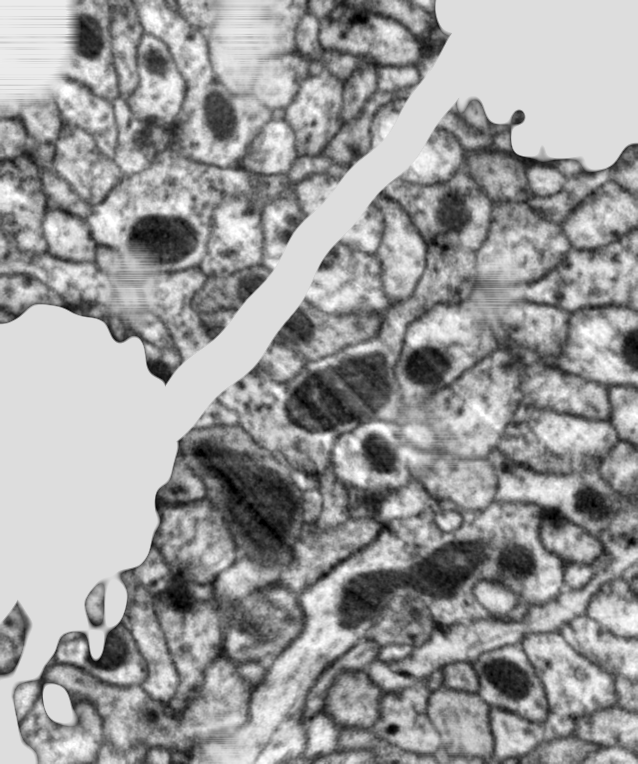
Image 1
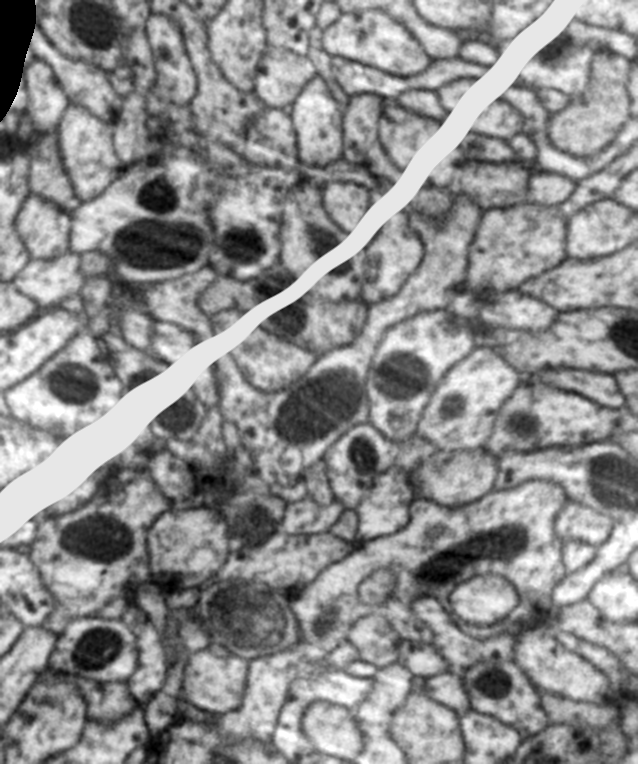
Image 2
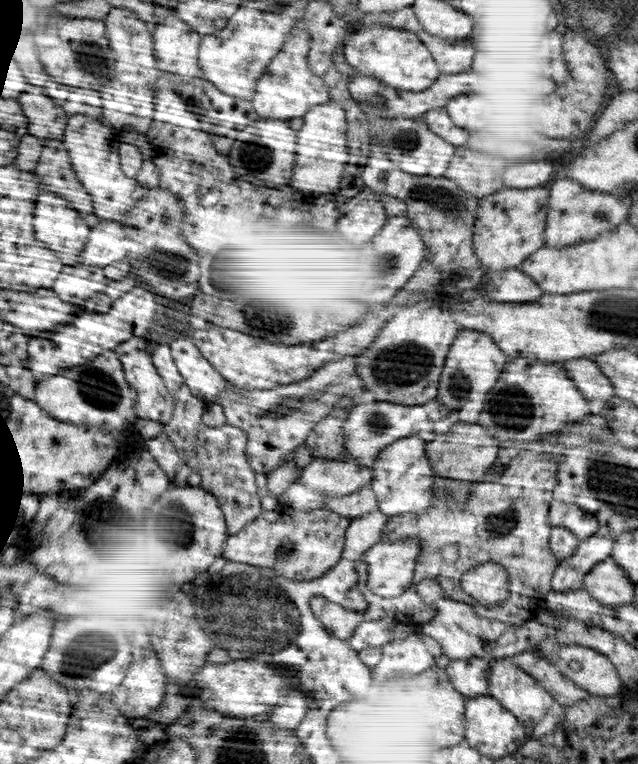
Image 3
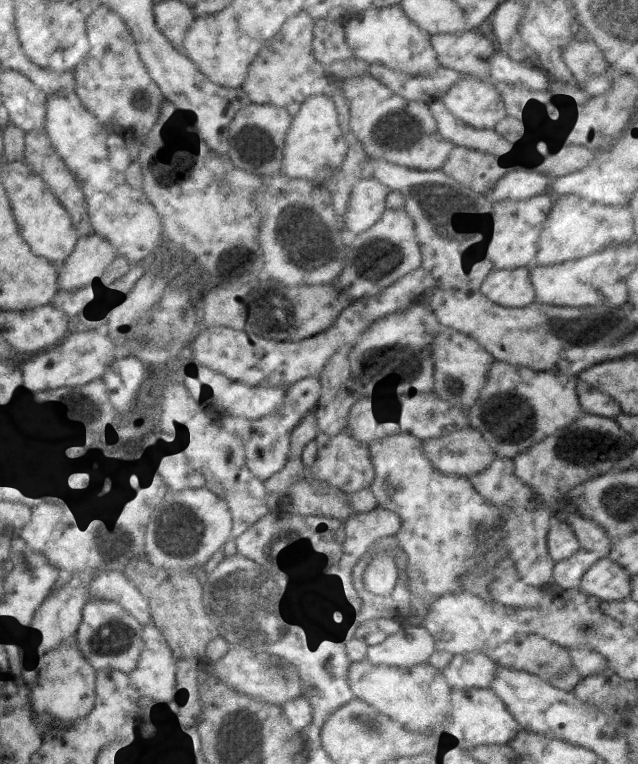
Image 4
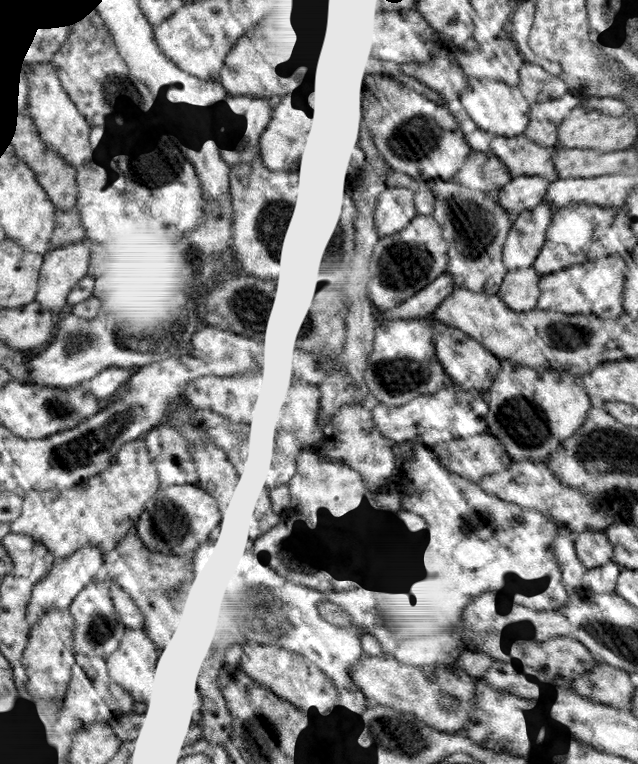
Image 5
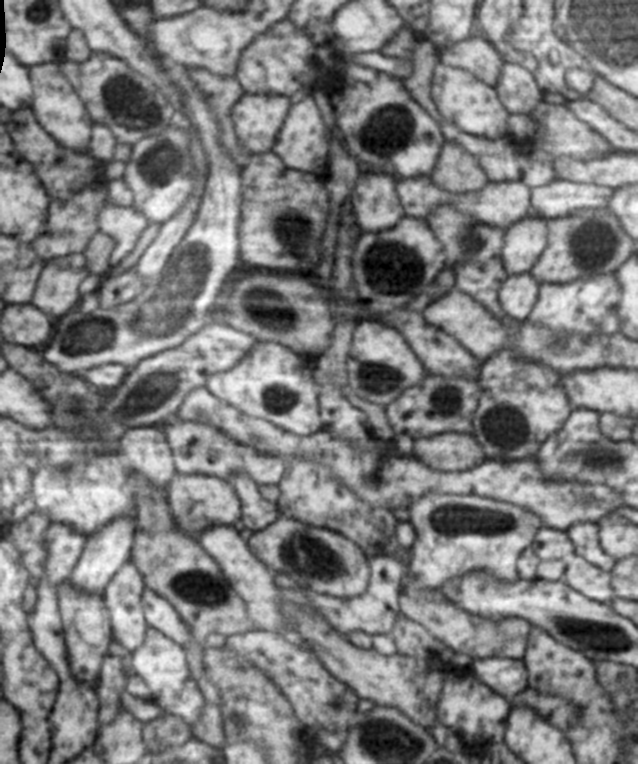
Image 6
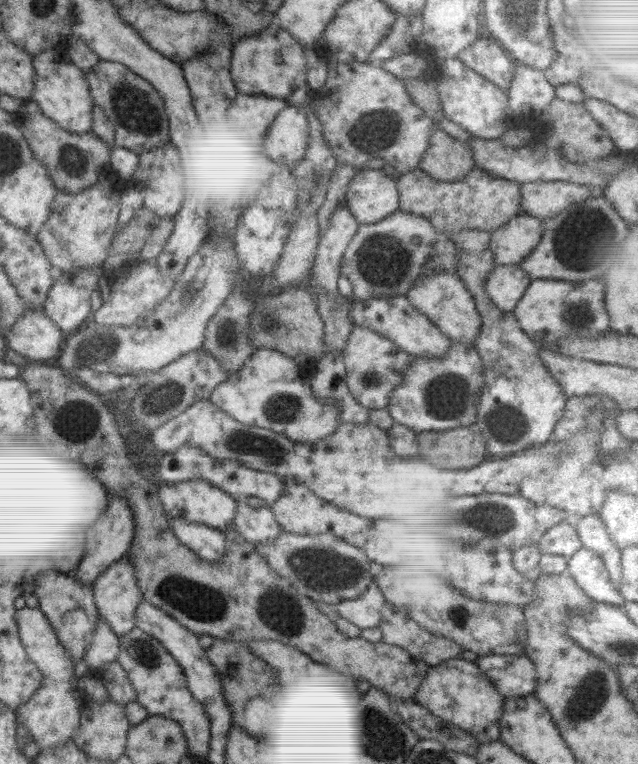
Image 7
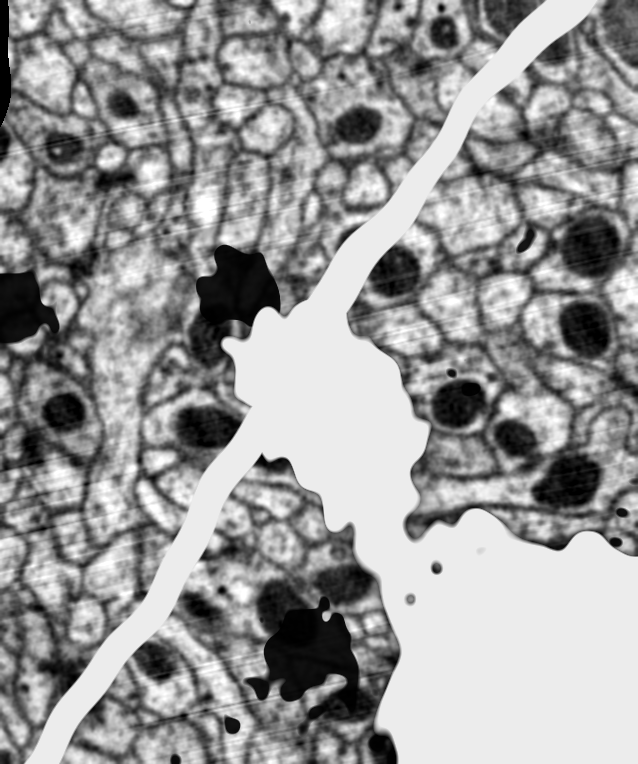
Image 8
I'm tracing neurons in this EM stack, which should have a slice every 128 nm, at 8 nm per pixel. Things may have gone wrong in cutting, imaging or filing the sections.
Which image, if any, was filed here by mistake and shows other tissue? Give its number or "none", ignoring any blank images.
none

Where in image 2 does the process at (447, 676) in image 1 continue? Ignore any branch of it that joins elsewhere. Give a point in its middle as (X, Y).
(449, 689)

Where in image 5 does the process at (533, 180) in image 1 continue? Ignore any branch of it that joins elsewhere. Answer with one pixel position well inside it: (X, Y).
(519, 195)

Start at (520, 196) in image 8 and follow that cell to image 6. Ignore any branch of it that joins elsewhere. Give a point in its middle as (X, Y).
(555, 200)

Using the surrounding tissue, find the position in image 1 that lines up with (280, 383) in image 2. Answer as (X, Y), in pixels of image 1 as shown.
(283, 380)

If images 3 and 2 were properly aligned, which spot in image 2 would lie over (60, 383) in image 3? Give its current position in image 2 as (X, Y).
(22, 382)

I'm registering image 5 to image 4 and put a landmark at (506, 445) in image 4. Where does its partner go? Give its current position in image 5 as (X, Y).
(525, 450)

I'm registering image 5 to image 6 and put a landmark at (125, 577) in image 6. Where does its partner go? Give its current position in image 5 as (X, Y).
(101, 581)

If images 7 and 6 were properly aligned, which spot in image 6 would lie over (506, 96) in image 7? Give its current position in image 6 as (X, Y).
(500, 99)

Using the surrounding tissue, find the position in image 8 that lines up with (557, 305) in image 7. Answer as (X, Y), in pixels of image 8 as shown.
(567, 312)

